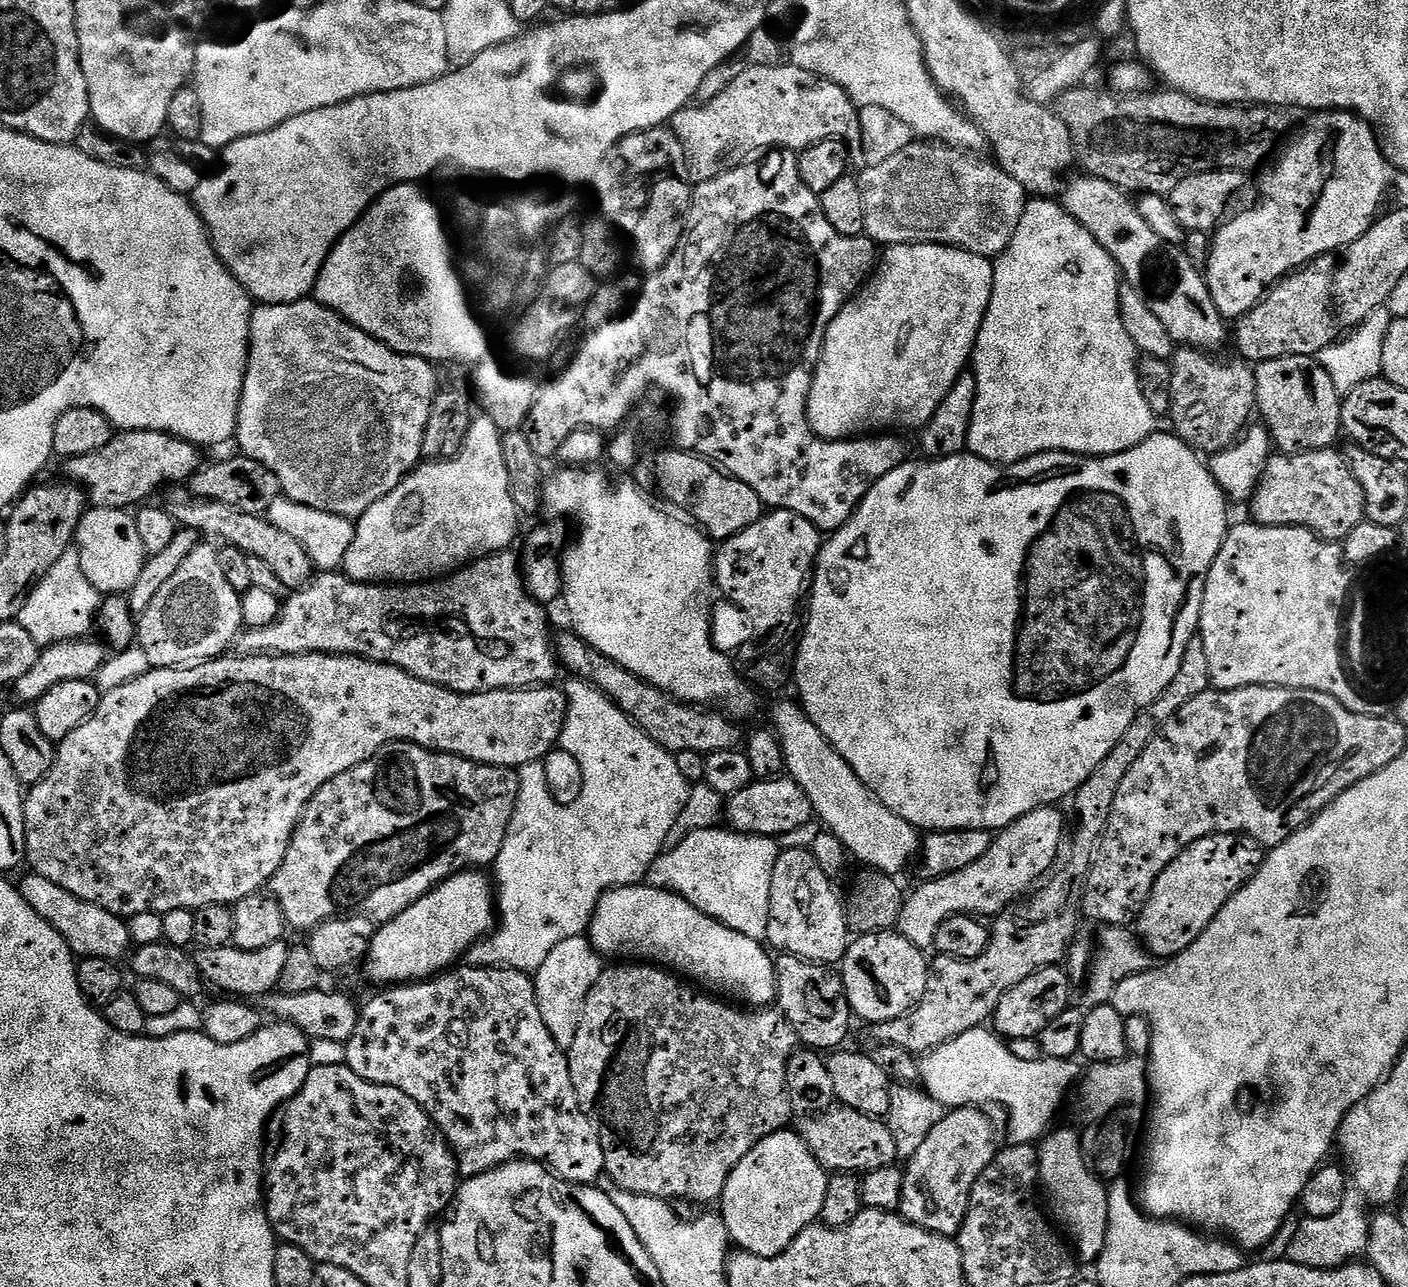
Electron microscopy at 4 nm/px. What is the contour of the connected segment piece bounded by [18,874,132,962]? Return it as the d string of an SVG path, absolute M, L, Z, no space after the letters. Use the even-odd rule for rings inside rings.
M28 874L24 881L18 884L22 898L30 904L34 914L46 918L58 934L72 947L77 957L97 956L103 960L120 962L120 959L127 957L130 952L132 939L128 933L128 926L125 917L115 916L66 890L62 886L54 886L50 878L42 878L35 874Z

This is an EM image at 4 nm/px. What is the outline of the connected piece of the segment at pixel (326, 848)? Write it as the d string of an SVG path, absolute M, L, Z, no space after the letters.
M393 742L385 744L384 747L378 749L377 752L370 757L366 762L362 762L358 766L354 766L350 770L346 770L342 774L338 774L338 778L330 778L330 782L326 782L322 786L322 790L318 790L318 794L314 794L314 798L310 798L310 802L306 806L306 810L302 814L302 818L298 822L298 826L292 835L292 841L288 843L286 850L286 858L282 858L282 866L278 866L278 870L272 875L271 880L268 881L266 888L273 900L278 902L278 906L284 915L285 925L289 929L297 928L301 934L307 934L312 929L317 928L322 922L327 920L337 919L341 914L355 914L358 916L367 916L369 920L375 922L377 925L388 923L398 914L402 914L402 910L406 910L410 906L414 906L414 902L421 900L428 892L433 892L443 880L448 880L452 876L456 876L459 872L466 872L469 870L484 870L495 865L498 854L502 850L502 842L506 842L506 830L510 826L510 818L514 818L514 806L518 802L518 794L522 791L522 784L520 784L521 773L514 768L503 768L502 766L494 766L493 764L479 764L473 760L467 760L461 756L452 756L448 752L434 752L431 748L424 748L420 744L409 744L407 742Z

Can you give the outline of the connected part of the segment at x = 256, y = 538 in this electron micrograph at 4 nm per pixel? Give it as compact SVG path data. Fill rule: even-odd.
M186 492L170 497L166 501L166 507L180 528L189 528L201 537L211 538L213 541L225 540L226 543L233 544L240 554L267 562L270 570L274 570L274 574L284 583L285 589L299 590L313 579L312 559L302 550L298 542L294 542L294 538L290 538L290 534L285 534L282 530L278 530L278 526L269 522L267 515L242 514L242 510L234 506L226 506L213 500L198 500Z

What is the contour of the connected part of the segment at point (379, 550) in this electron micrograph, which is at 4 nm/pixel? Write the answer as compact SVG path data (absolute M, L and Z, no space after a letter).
M480 414L473 419L470 430L464 439L462 450L454 459L421 463L397 488L390 490L390 494L386 494L386 498L374 502L374 506L370 506L370 510L366 510L366 514L358 517L355 521L354 542L350 542L350 550L346 550L342 572L351 580L357 580L359 584L406 585L431 582L441 576L449 575L457 568L471 564L474 560L481 560L483 556L492 556L495 552L509 551L521 535L520 520L522 521L522 514L514 506L514 498L510 498L510 474L506 470L506 458L502 458L502 433L498 430L498 426L494 426L494 422L490 422L488 416Z

